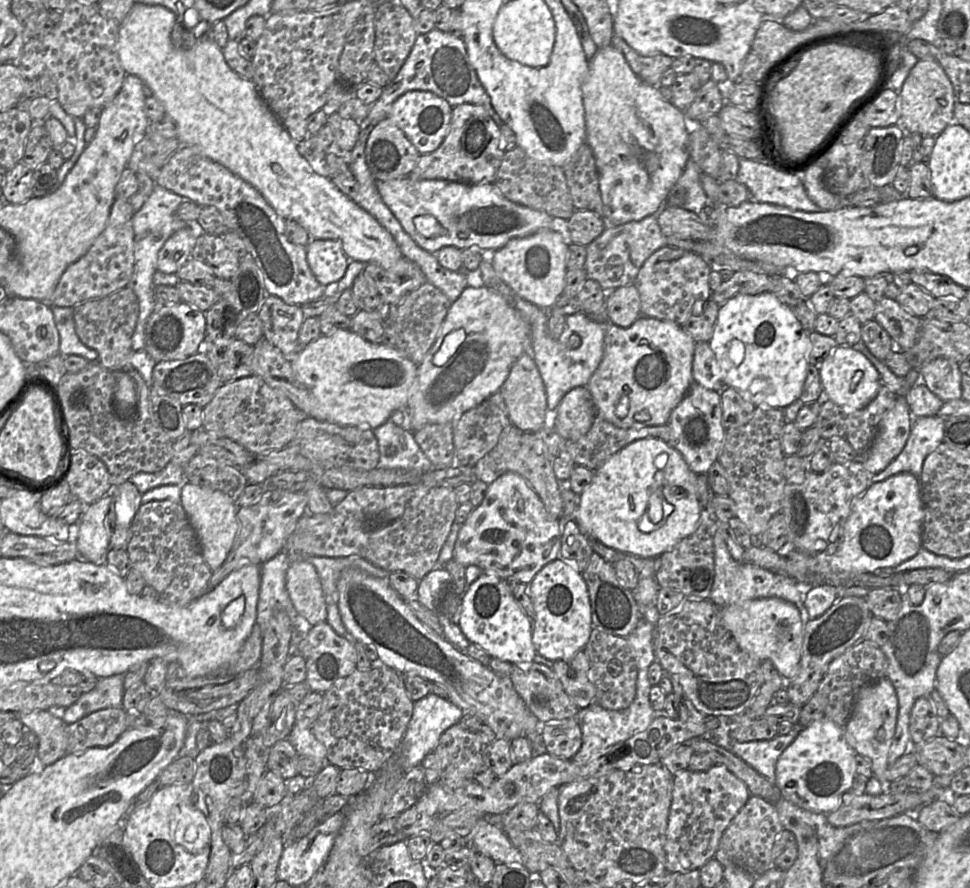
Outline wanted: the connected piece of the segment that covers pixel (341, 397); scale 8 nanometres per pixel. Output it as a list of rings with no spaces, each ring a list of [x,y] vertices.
[[[350,329],[337,330],[330,335],[320,335],[316,340],[310,342],[306,346],[299,347],[297,352],[289,357],[289,360],[297,379],[311,392],[311,409],[308,417],[314,418],[318,421],[326,421],[342,426],[369,429],[375,429],[381,426],[390,419],[390,416],[394,411],[407,408],[409,399],[412,395],[412,387],[417,379],[418,365],[402,355],[396,347],[388,346],[385,343],[370,343]]]

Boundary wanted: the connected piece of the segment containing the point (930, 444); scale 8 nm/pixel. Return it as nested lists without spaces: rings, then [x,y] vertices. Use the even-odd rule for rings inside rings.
[[[936,415],[914,417],[903,450],[884,470],[872,477],[871,484],[903,472],[909,472],[919,478],[926,457],[944,440],[945,422]]]

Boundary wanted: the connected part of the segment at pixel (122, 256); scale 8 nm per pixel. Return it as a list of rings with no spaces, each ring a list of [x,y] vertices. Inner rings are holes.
[[[116,197],[104,231],[88,252],[64,271],[47,303],[50,307],[73,308],[80,302],[108,296],[128,285],[135,263],[133,216],[129,200]]]

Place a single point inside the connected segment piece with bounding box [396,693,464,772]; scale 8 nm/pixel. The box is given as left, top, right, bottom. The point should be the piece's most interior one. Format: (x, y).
(432, 715)

